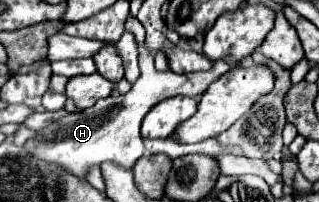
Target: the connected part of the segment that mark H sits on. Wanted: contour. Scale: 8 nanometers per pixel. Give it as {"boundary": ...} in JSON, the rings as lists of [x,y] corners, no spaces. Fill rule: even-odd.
{"boundary":[[[130,17],[126,21],[126,29],[130,33],[134,33],[136,37],[136,43],[138,43],[138,53],[140,53],[140,77],[138,81],[132,85],[132,89],[126,93],[126,95],[118,95],[118,97],[106,97],[106,99],[100,99],[96,101],[94,107],[90,109],[84,109],[80,113],[70,113],[66,117],[62,117],[60,121],[52,123],[48,129],[42,129],[38,131],[38,135],[34,139],[30,139],[24,147],[38,159],[44,159],[48,163],[56,163],[60,165],[62,169],[70,171],[72,175],[84,179],[88,169],[94,167],[94,165],[102,165],[104,161],[114,161],[116,165],[124,167],[124,169],[132,169],[134,163],[144,155],[144,143],[142,143],[142,137],[140,137],[140,123],[144,119],[144,115],[160,101],[164,99],[170,99],[170,97],[176,97],[176,95],[188,95],[188,97],[200,97],[210,83],[214,83],[216,79],[220,79],[226,71],[230,71],[230,67],[236,67],[236,65],[228,65],[226,61],[214,61],[212,69],[208,71],[194,71],[194,73],[172,73],[172,71],[158,71],[154,67],[154,53],[148,51],[144,47],[144,27],[142,23],[136,19],[136,17]]]}

